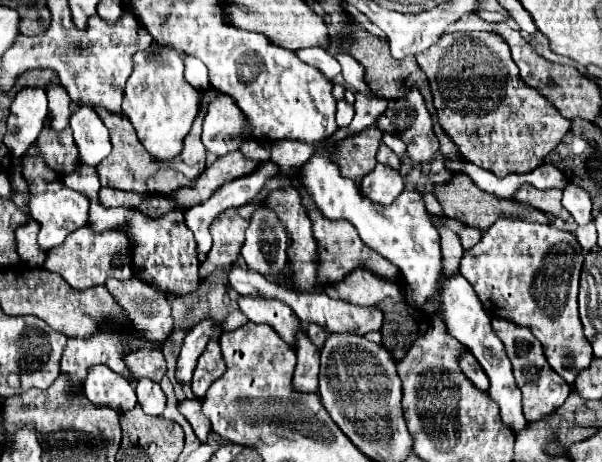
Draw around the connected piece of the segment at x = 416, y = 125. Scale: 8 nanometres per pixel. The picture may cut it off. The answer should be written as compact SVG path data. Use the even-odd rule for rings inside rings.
M410 89L406 97L394 99L386 113L378 119L378 127L396 133L408 147L408 155L416 163L432 161L440 153L434 135L432 115L426 109L424 97L418 89Z

